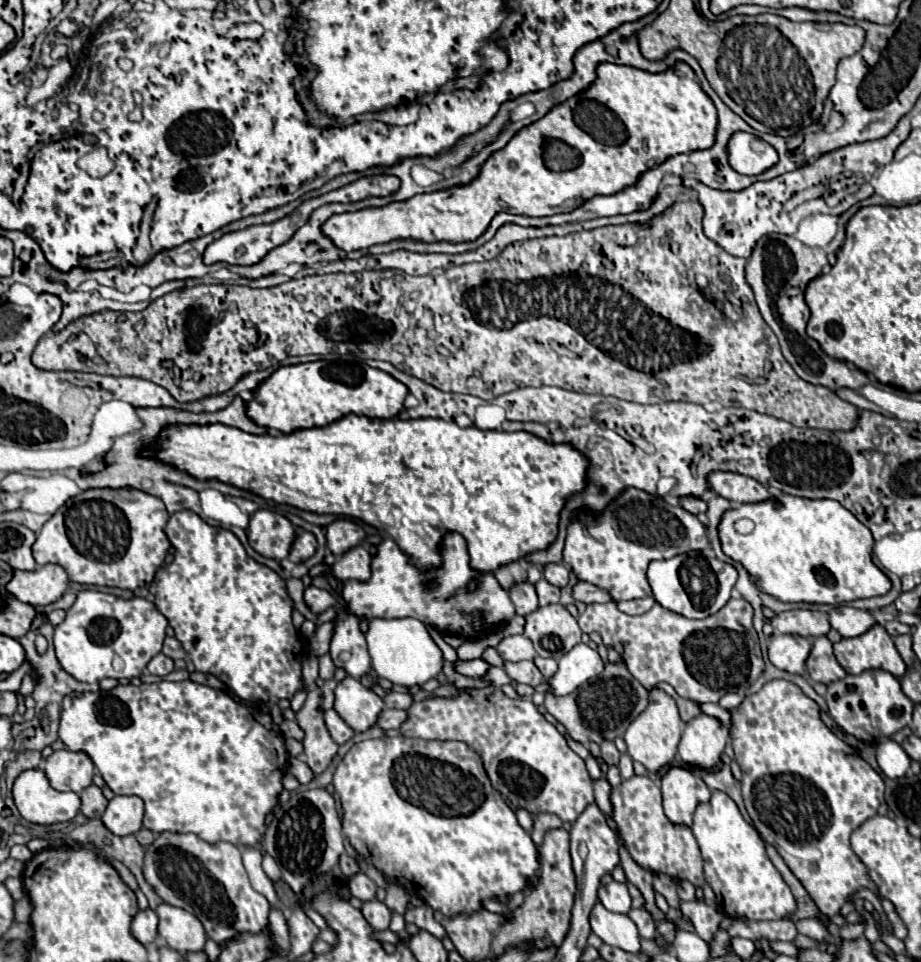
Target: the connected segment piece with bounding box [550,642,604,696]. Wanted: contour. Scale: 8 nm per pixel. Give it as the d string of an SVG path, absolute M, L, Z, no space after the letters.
M576 644L558 660L558 672L550 680L550 692L554 696L564 696L574 692L578 686L596 678L604 670L600 654L588 644Z

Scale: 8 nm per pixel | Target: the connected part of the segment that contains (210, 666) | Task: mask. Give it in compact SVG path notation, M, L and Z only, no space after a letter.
M180 510L170 516L166 536L176 548L176 554L174 560L156 574L150 594L174 628L186 654L192 656L194 668L216 676L246 702L278 702L280 698L292 698L296 690L302 688L300 666L304 652L300 650L302 640L294 638L292 600L284 580L268 566L252 560L230 530L210 526L190 510Z

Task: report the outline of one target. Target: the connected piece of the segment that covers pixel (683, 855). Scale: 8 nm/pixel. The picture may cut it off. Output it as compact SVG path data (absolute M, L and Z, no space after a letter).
M632 776L624 780L620 786L612 788L612 818L618 828L618 836L622 838L628 854L634 858L638 866L656 874L668 874L670 878L682 882L688 880L694 886L704 886L704 870L702 856L692 836L690 828L684 824L672 824L662 810L660 788L646 776Z

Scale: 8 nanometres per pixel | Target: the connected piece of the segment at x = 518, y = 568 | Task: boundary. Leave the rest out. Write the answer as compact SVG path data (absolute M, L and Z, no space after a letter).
M514 560L512 564L504 564L504 568L496 568L494 576L502 584L502 588L510 590L510 586L514 586L516 582L526 580L526 566L528 566L526 560Z

